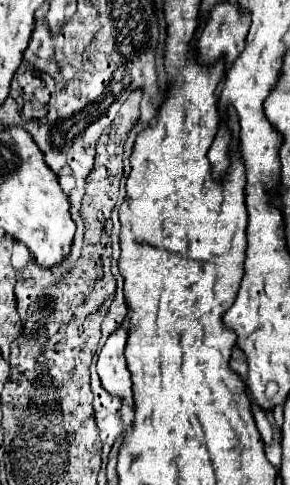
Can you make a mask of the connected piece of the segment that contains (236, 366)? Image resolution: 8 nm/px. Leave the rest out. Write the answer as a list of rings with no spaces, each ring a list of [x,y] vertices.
[[[234,348],[234,356],[232,356],[232,370],[236,372],[248,372],[248,362],[244,358],[244,352],[240,348]]]

